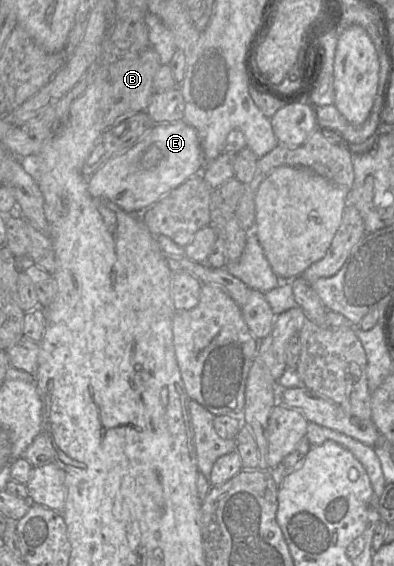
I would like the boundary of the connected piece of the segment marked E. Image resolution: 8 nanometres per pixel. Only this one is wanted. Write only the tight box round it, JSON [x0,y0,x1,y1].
[87,121,206,213]

